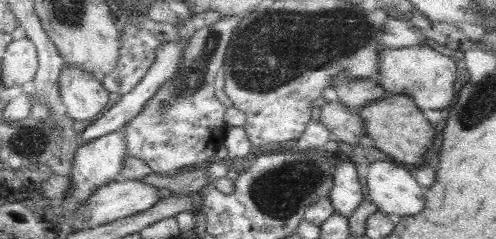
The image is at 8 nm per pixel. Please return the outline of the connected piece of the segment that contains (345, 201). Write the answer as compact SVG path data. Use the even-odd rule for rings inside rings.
M340 158L334 174L334 188L330 194L330 202L336 210L336 214L352 216L360 204L364 202L364 192L360 184L360 174L352 158Z

